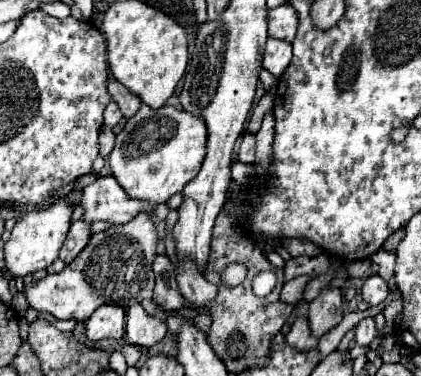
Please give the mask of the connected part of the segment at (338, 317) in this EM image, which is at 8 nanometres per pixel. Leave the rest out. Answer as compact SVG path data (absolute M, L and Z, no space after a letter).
M326 286L318 298L310 302L310 330L316 338L322 338L326 332L330 332L334 326L342 322L342 294L338 288Z

